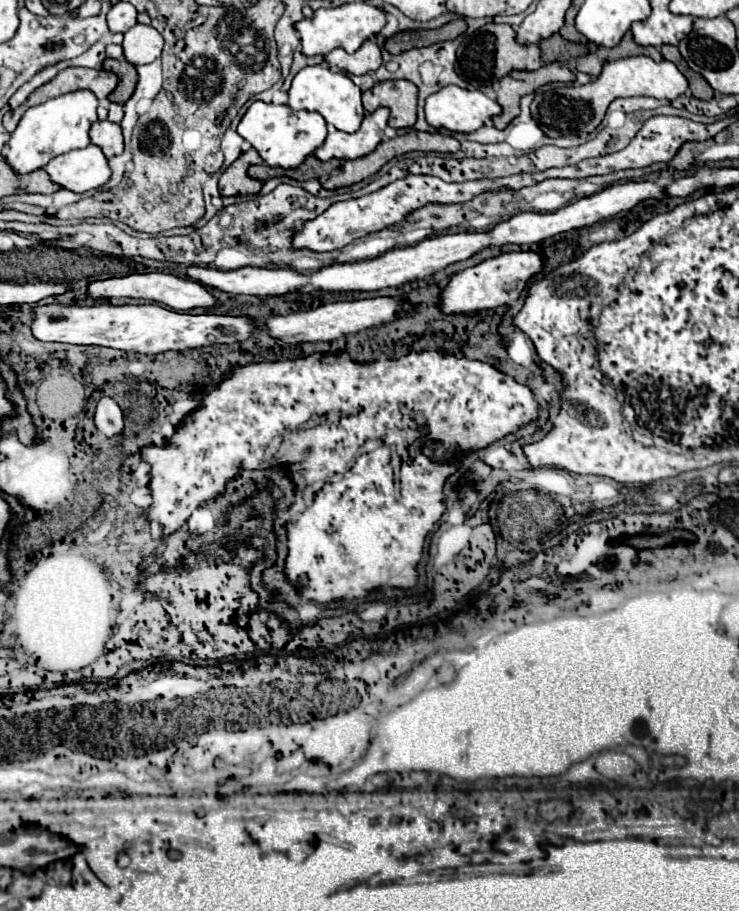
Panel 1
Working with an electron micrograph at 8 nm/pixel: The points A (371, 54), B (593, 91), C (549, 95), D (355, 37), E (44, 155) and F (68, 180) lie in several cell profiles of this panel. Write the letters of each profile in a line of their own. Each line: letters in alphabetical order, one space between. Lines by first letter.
A
B C
D
E
F

